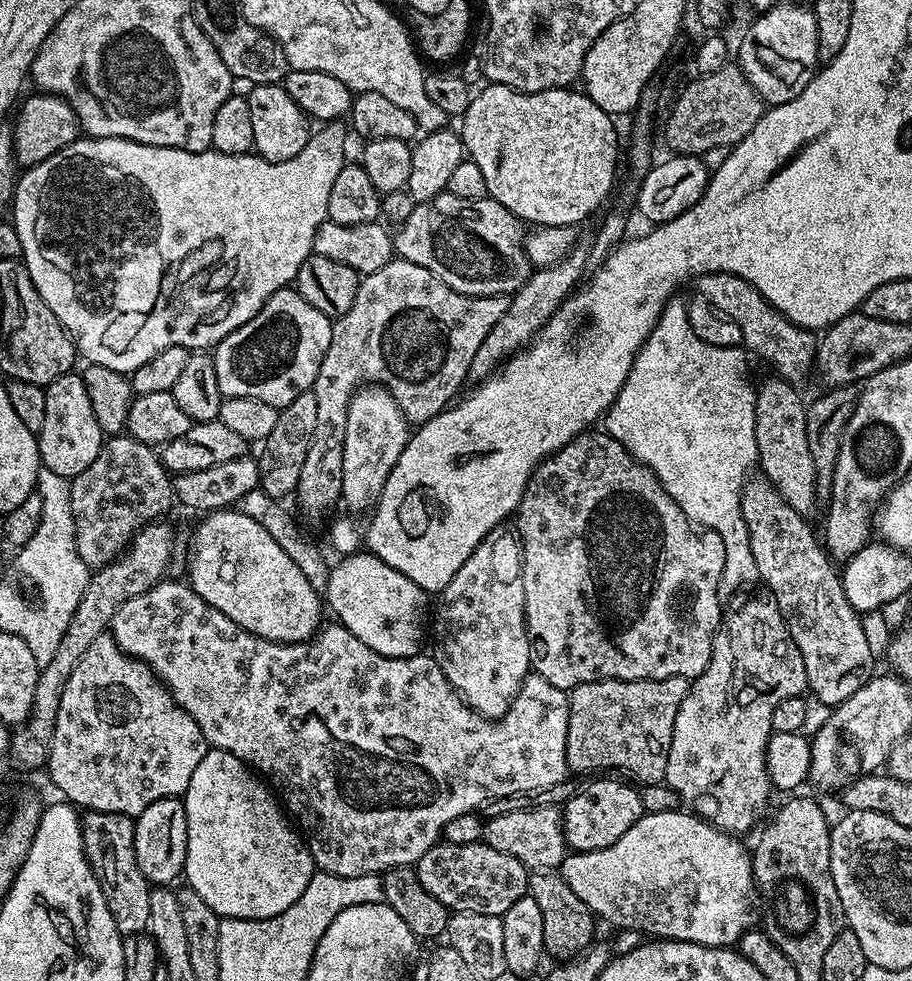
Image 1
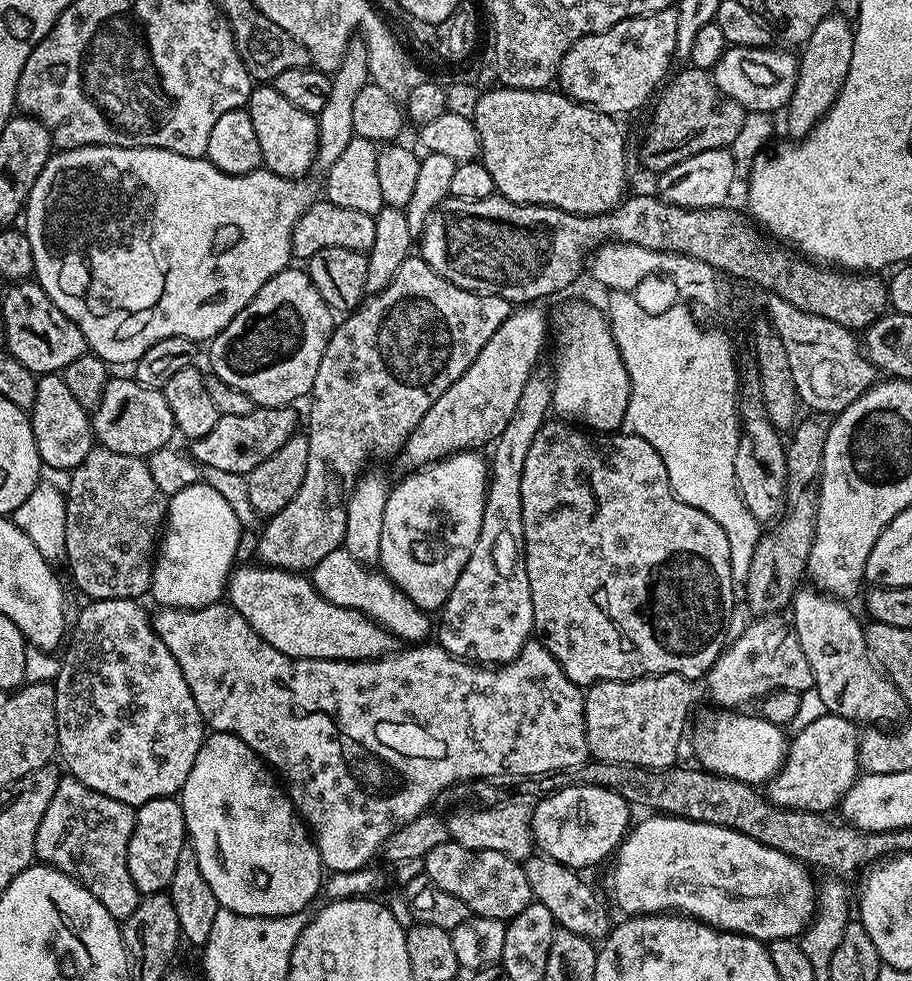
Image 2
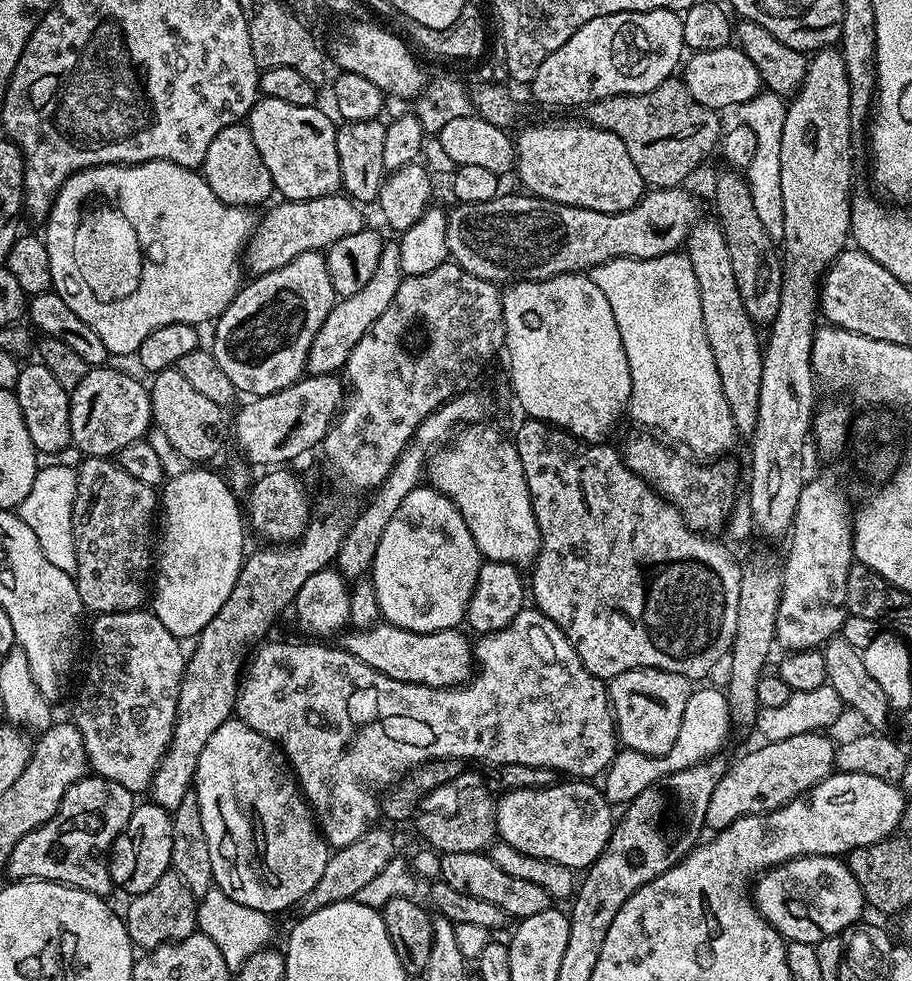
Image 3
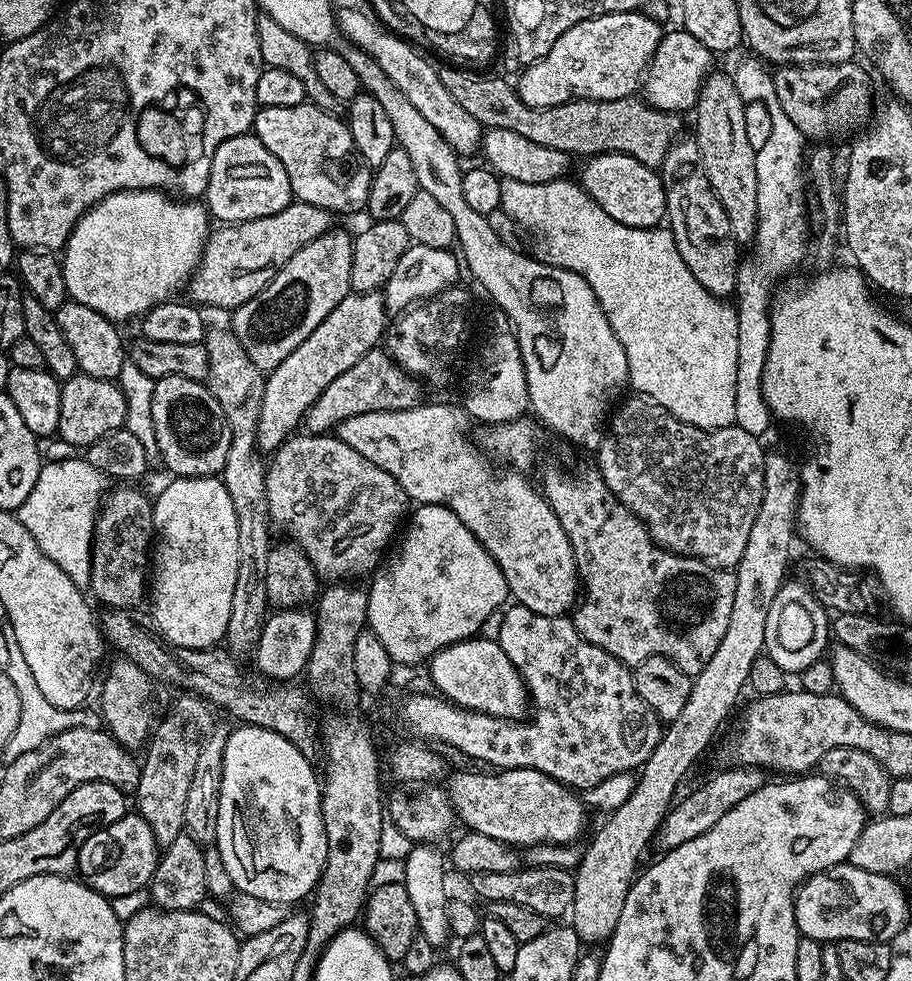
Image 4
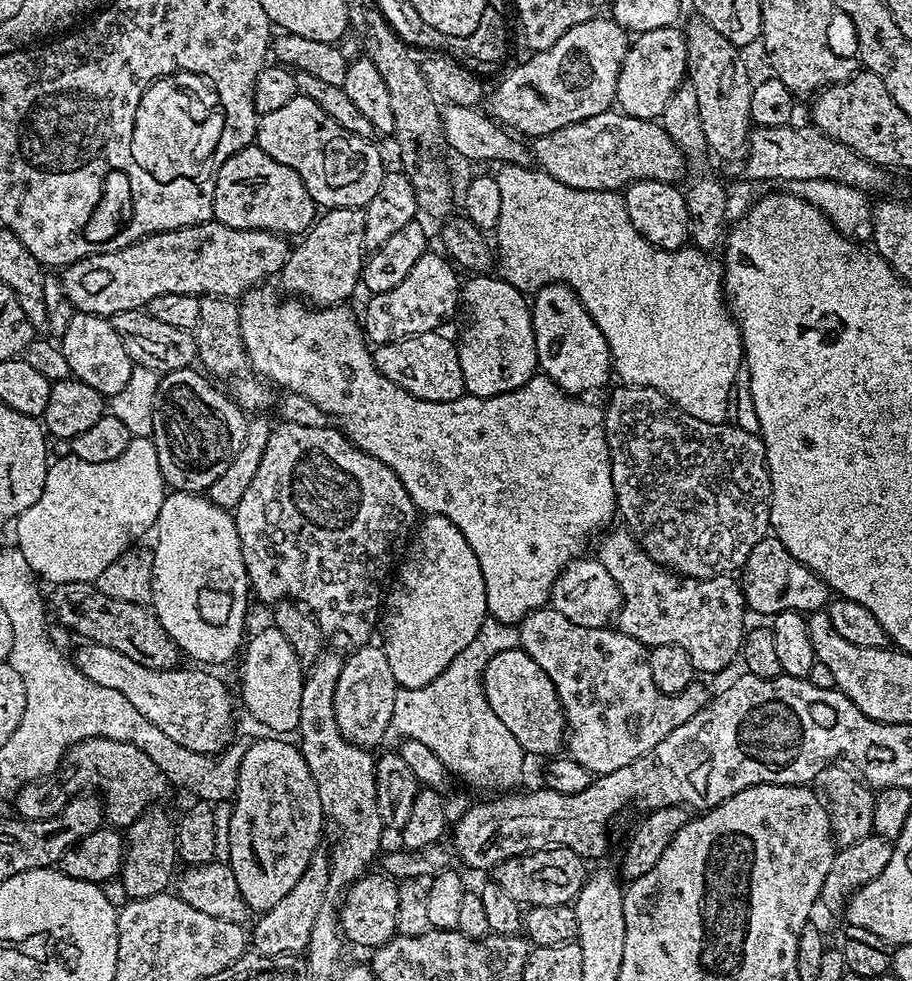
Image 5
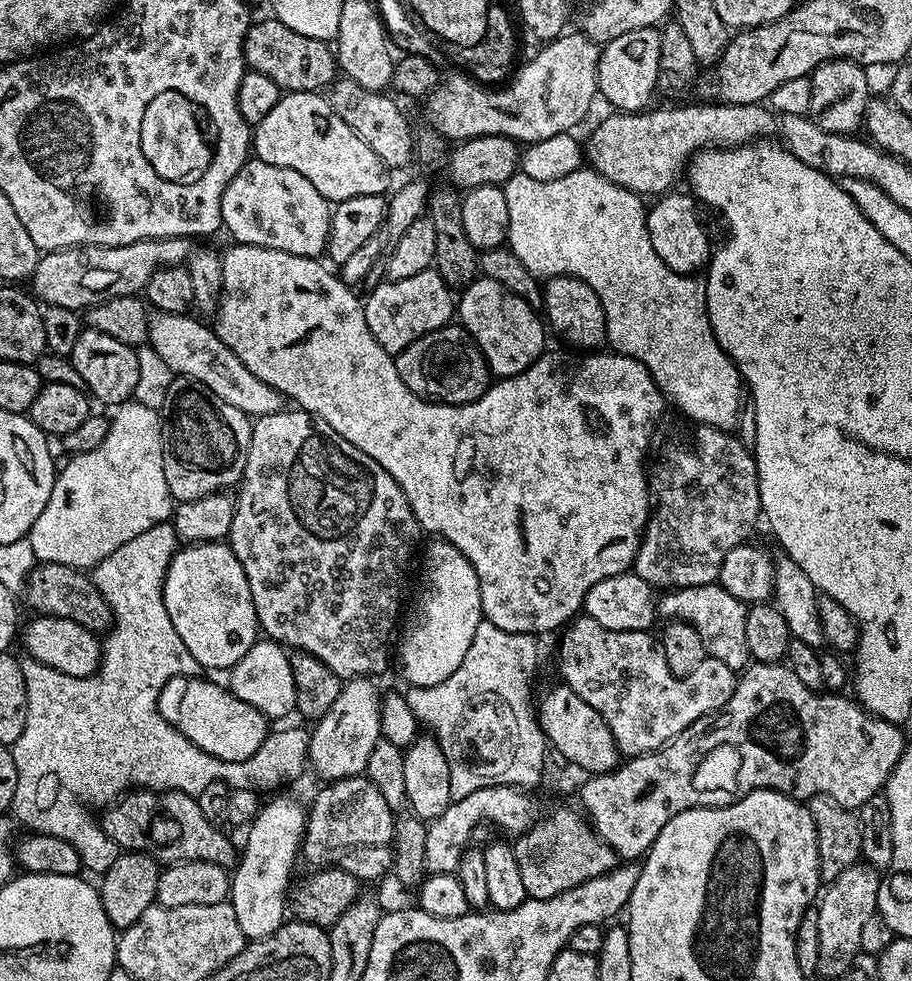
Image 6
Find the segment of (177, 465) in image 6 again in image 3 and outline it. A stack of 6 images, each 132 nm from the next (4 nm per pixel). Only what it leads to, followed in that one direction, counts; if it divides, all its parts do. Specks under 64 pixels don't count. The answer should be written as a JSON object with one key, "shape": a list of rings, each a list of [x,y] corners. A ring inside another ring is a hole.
{"shape":[[[167,368],[155,373],[150,380],[150,395],[152,397],[152,422],[153,425],[163,434],[166,434],[167,441],[174,446],[178,454],[191,461],[193,465],[200,466],[204,460],[212,460],[220,452],[220,447],[224,444],[224,412],[221,405],[210,402],[210,398],[205,398],[201,392],[194,390],[190,386],[190,381],[182,375],[177,368]]]}

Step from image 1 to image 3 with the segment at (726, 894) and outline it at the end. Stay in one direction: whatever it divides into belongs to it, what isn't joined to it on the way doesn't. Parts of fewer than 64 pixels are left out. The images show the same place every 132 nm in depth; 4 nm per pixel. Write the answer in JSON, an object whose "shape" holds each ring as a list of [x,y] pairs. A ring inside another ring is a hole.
{"shape":[[[799,856],[797,860],[788,860],[777,868],[769,868],[755,881],[754,903],[770,926],[783,936],[785,941],[806,942],[816,944],[827,936],[840,936],[847,933],[853,924],[861,923],[860,916],[866,909],[866,901],[854,874],[847,863],[839,856]]]}

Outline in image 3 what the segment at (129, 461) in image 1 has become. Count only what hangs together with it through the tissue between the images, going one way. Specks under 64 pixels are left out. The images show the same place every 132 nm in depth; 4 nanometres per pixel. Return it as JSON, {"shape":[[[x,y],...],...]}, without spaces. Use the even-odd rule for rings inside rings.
{"shape":[[[90,456],[81,459],[78,465],[78,490],[74,498],[74,510],[72,511],[72,533],[74,534],[74,554],[76,555],[76,571],[74,579],[76,589],[80,595],[85,609],[92,614],[103,614],[106,612],[134,612],[141,607],[140,604],[149,599],[150,596],[150,577],[154,572],[154,524],[152,519],[158,516],[158,492],[156,488],[146,486],[146,482],[138,482],[131,474],[126,474],[122,466],[117,464],[115,459],[102,456]]]}

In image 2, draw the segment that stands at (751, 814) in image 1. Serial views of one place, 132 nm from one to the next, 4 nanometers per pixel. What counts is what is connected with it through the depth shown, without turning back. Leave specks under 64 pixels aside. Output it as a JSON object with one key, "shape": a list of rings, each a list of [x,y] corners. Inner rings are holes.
{"shape":[[[752,624],[725,647],[706,677],[708,692],[716,706],[724,710],[740,710],[745,707],[743,704],[779,688],[804,694],[807,688],[809,691],[813,687],[814,674],[810,670],[810,662],[806,662],[806,654],[802,654],[795,631],[787,631],[764,632],[760,636],[759,626]]]}

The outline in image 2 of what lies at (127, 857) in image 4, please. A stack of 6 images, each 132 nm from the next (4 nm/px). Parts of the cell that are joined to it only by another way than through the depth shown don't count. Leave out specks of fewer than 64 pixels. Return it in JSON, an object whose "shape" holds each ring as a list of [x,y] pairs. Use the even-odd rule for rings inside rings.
{"shape":[[[163,796],[136,808],[134,834],[130,834],[128,865],[130,878],[142,894],[160,894],[174,878],[174,866],[178,866],[178,854],[186,847],[184,815],[179,799]]]}

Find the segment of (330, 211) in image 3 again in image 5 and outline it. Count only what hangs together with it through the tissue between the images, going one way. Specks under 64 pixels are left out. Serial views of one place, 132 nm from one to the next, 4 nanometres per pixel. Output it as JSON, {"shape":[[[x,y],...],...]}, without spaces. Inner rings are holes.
{"shape":[[[213,218],[204,224],[191,224],[169,232],[155,232],[153,236],[146,236],[129,248],[87,256],[67,265],[62,272],[64,293],[66,298],[70,298],[75,311],[105,318],[111,318],[122,310],[143,309],[150,302],[150,298],[158,298],[166,294],[239,298],[251,288],[263,285],[271,276],[273,279],[280,273],[288,261],[289,251],[289,241],[278,232],[238,230]]]}

